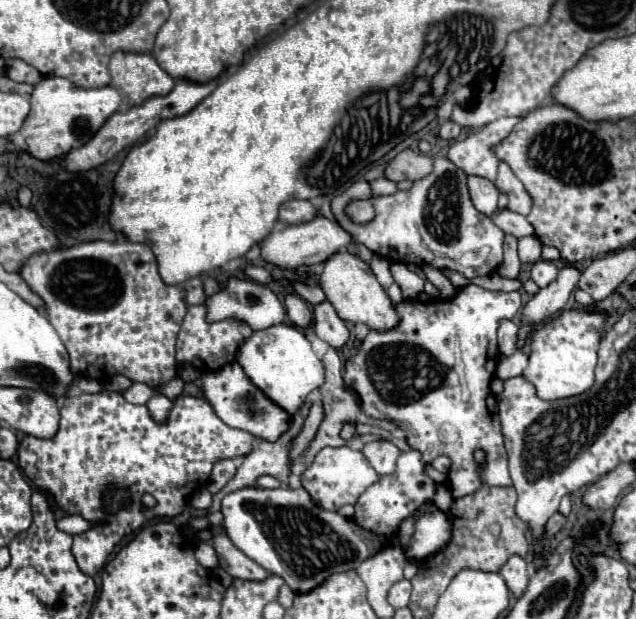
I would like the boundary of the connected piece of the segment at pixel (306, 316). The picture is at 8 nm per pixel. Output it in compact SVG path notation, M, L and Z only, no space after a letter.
M288 293L286 295L286 311L288 311L288 317L290 317L292 325L296 325L300 329L312 327L312 309L296 293Z

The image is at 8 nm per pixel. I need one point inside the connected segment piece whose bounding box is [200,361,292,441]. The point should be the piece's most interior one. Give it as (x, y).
(235, 399)

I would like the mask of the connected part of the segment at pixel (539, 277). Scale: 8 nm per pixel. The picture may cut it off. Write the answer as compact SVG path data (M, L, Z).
M536 261L532 267L532 279L536 281L538 287L546 287L552 279L556 279L558 268L552 261Z

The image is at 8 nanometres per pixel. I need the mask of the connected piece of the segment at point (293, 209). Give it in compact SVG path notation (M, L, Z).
M290 199L280 207L280 221L286 223L304 223L304 221L312 221L314 217L318 217L320 211L304 199Z

